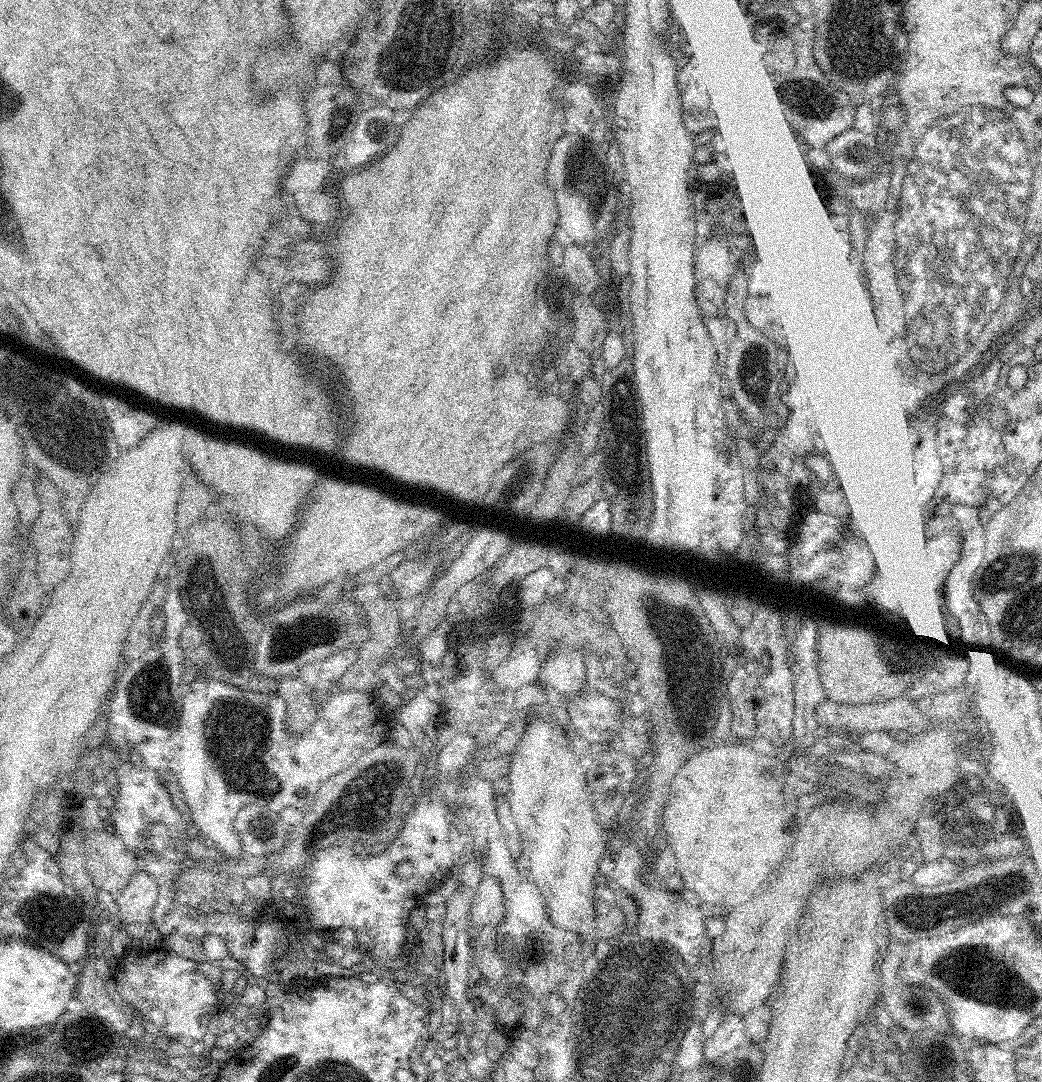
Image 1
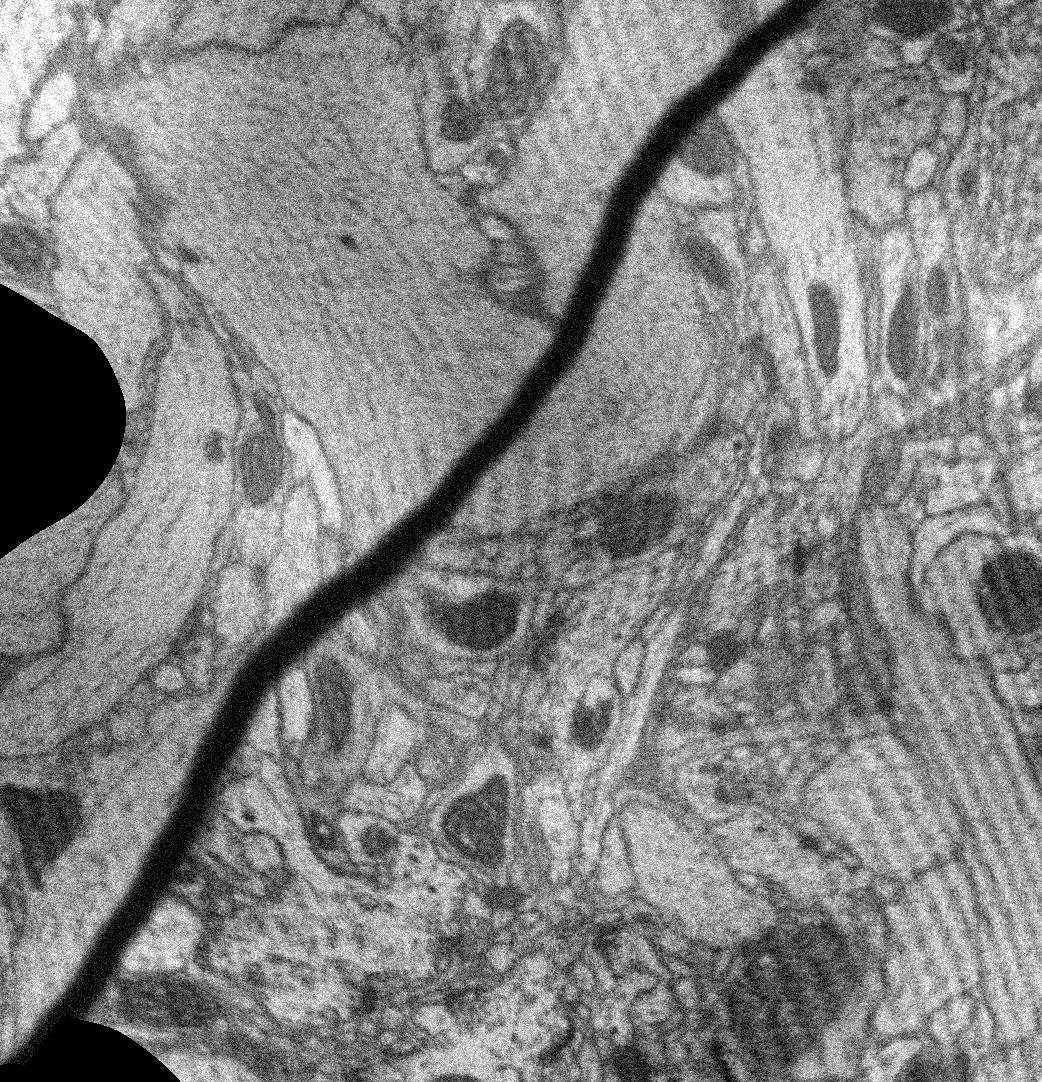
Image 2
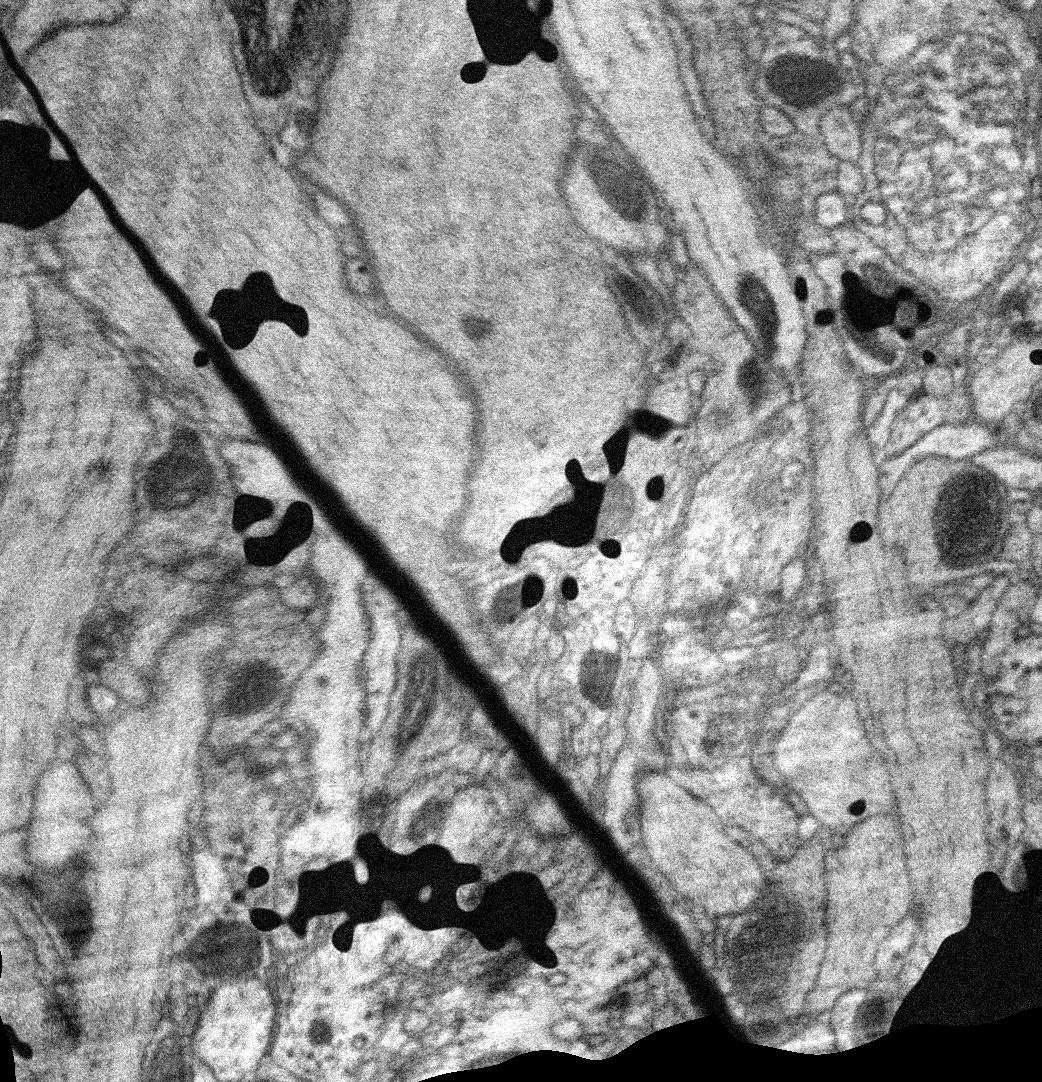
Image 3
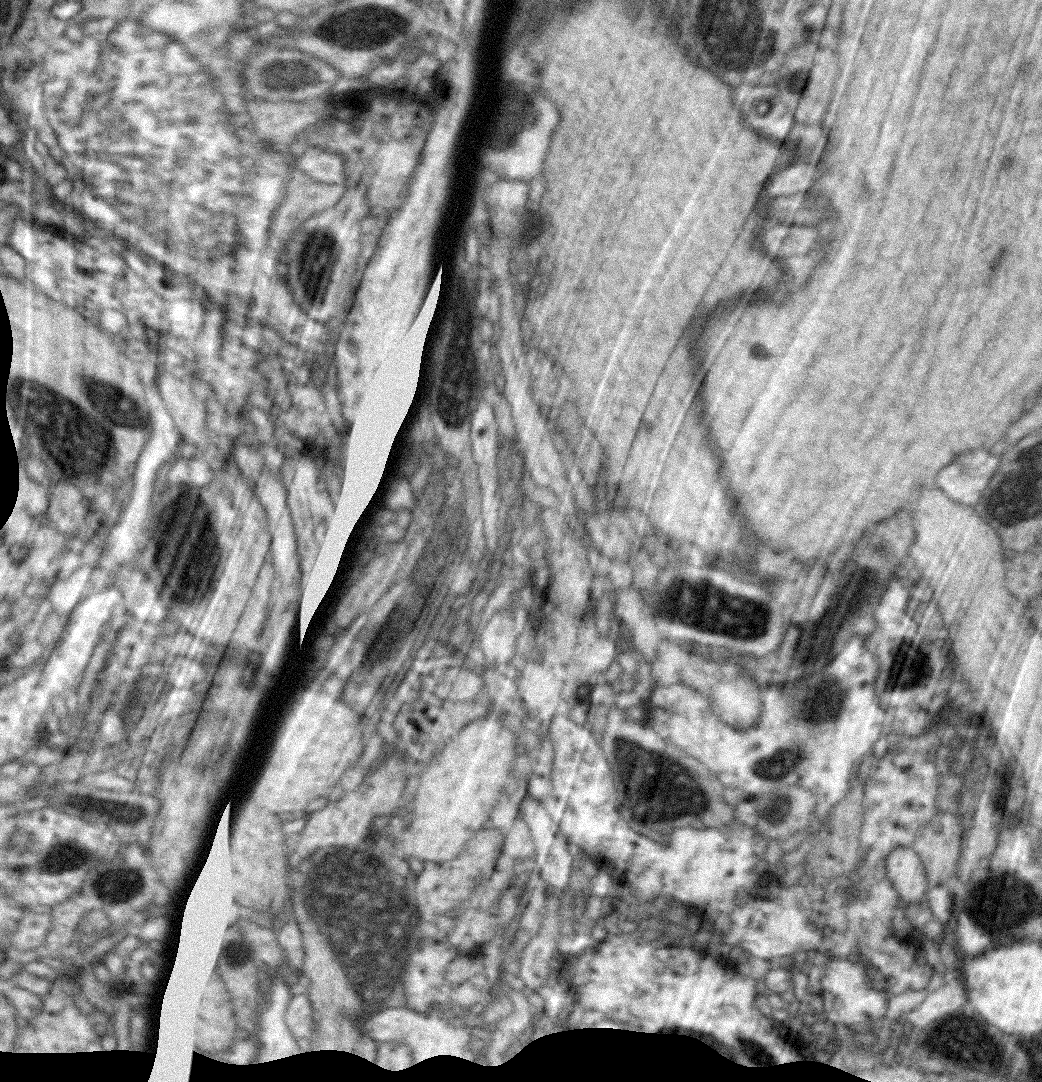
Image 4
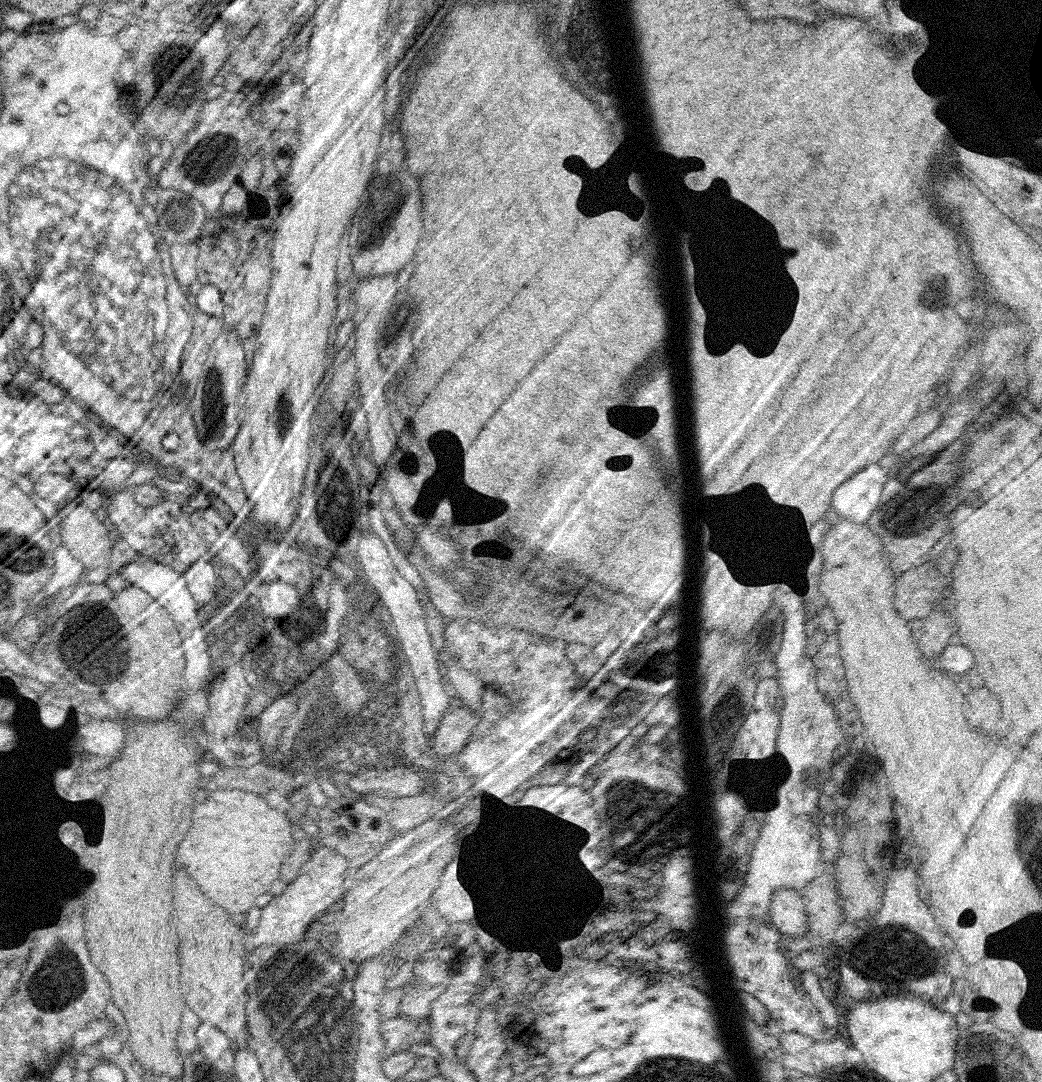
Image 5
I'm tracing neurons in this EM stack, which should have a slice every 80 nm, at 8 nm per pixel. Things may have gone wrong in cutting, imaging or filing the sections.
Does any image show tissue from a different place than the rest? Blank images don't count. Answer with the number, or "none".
none

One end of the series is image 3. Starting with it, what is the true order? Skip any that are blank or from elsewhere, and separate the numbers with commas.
3, 2, 5, 4, 1

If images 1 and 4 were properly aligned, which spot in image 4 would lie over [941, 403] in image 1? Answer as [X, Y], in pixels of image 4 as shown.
[194, 282]

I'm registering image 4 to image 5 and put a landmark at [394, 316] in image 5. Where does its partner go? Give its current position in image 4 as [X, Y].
[524, 228]

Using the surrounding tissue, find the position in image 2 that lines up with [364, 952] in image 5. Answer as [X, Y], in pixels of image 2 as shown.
[703, 931]

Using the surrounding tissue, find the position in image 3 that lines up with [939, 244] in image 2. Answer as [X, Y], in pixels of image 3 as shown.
[864, 250]

